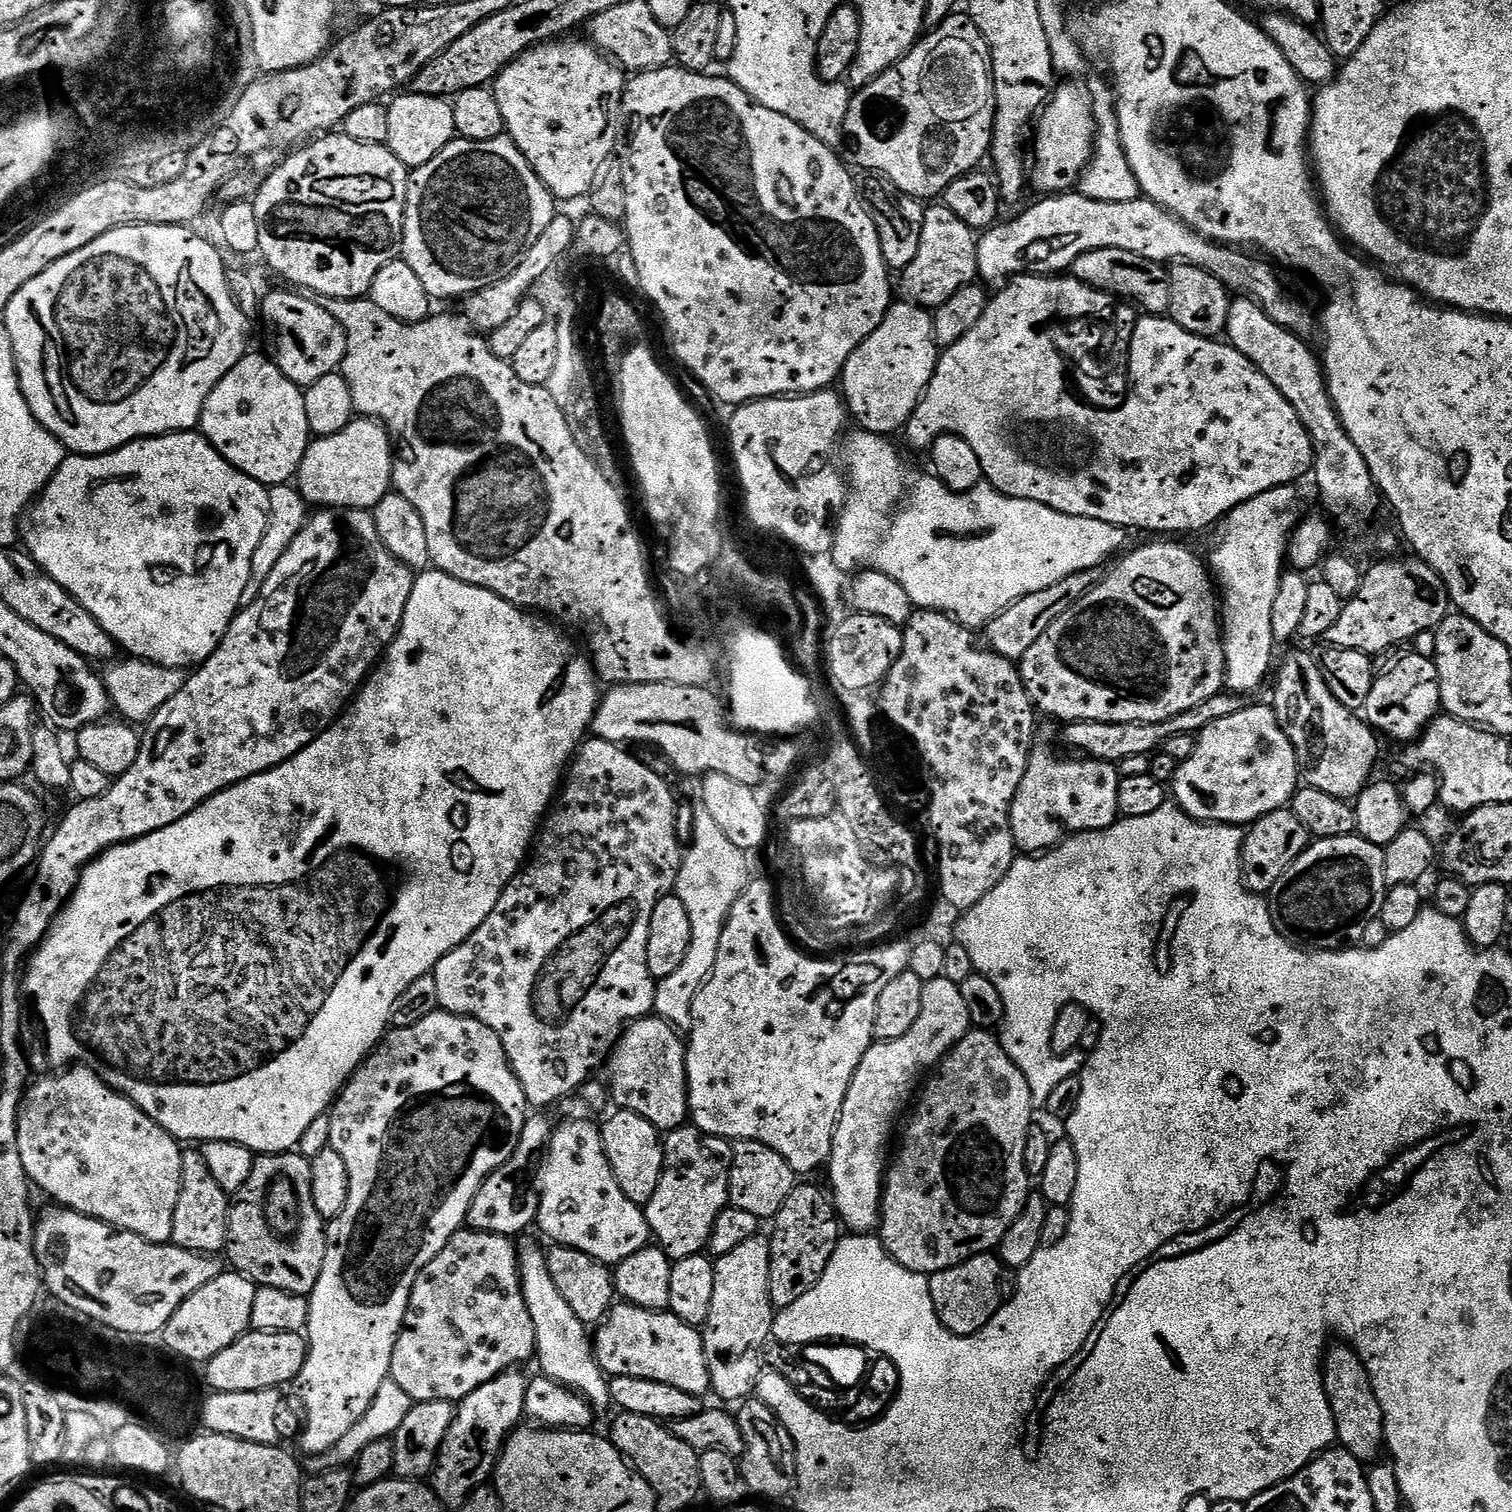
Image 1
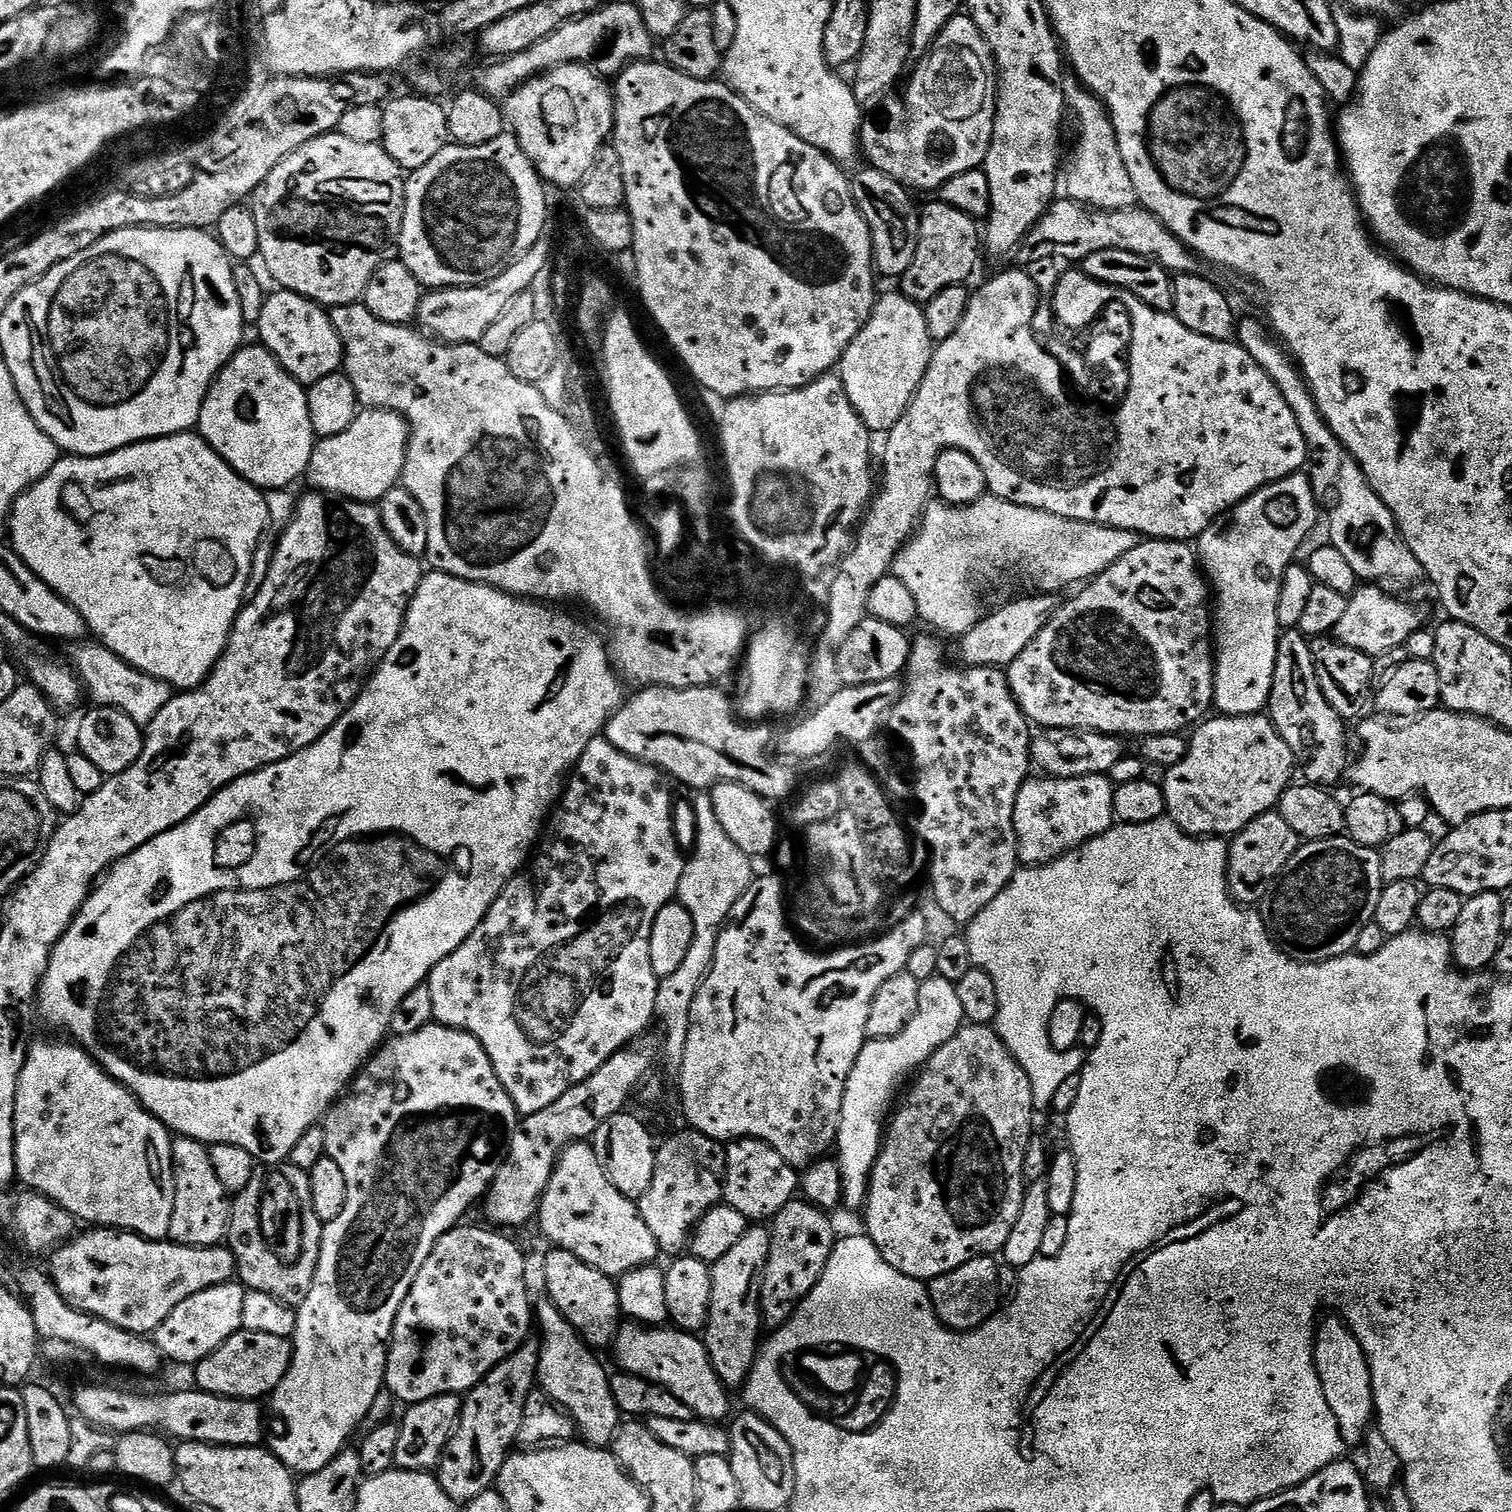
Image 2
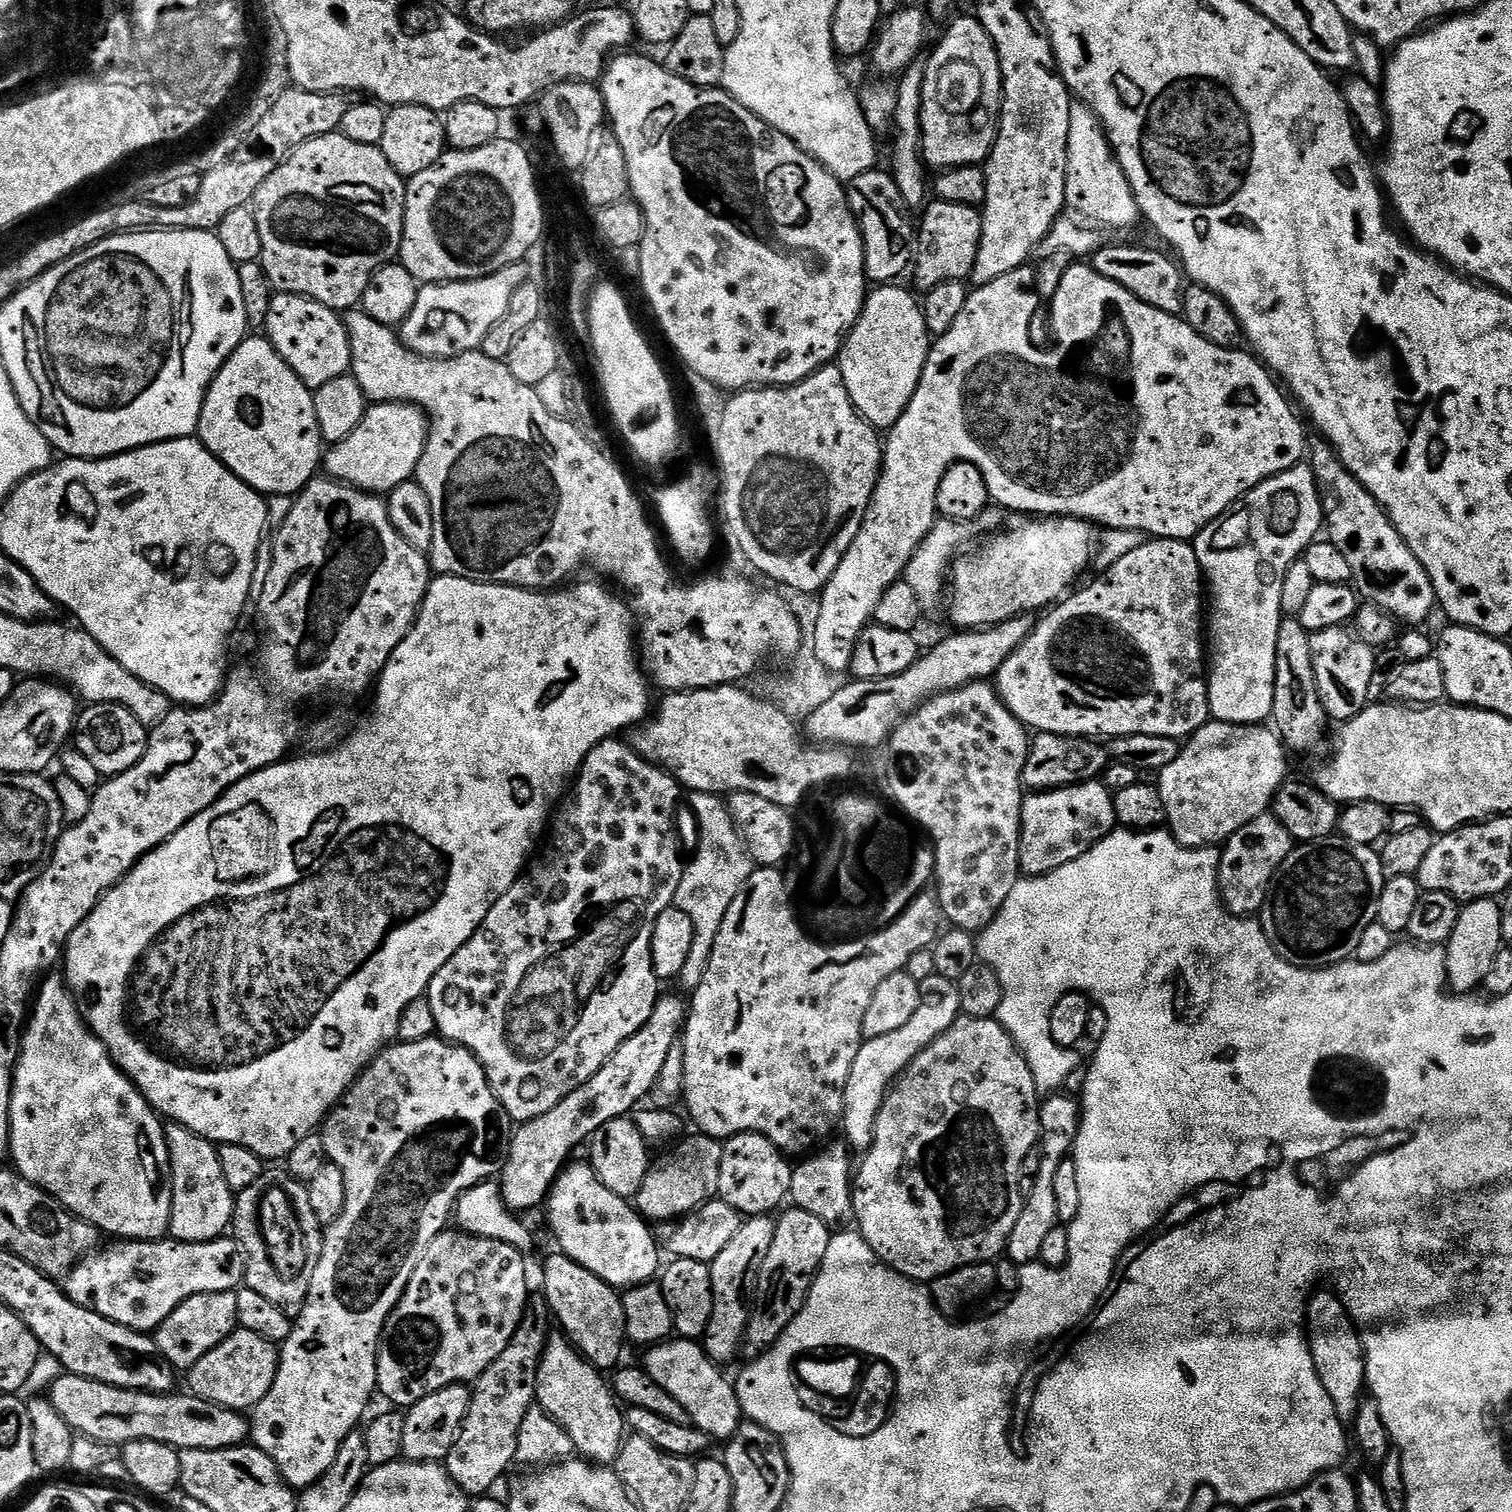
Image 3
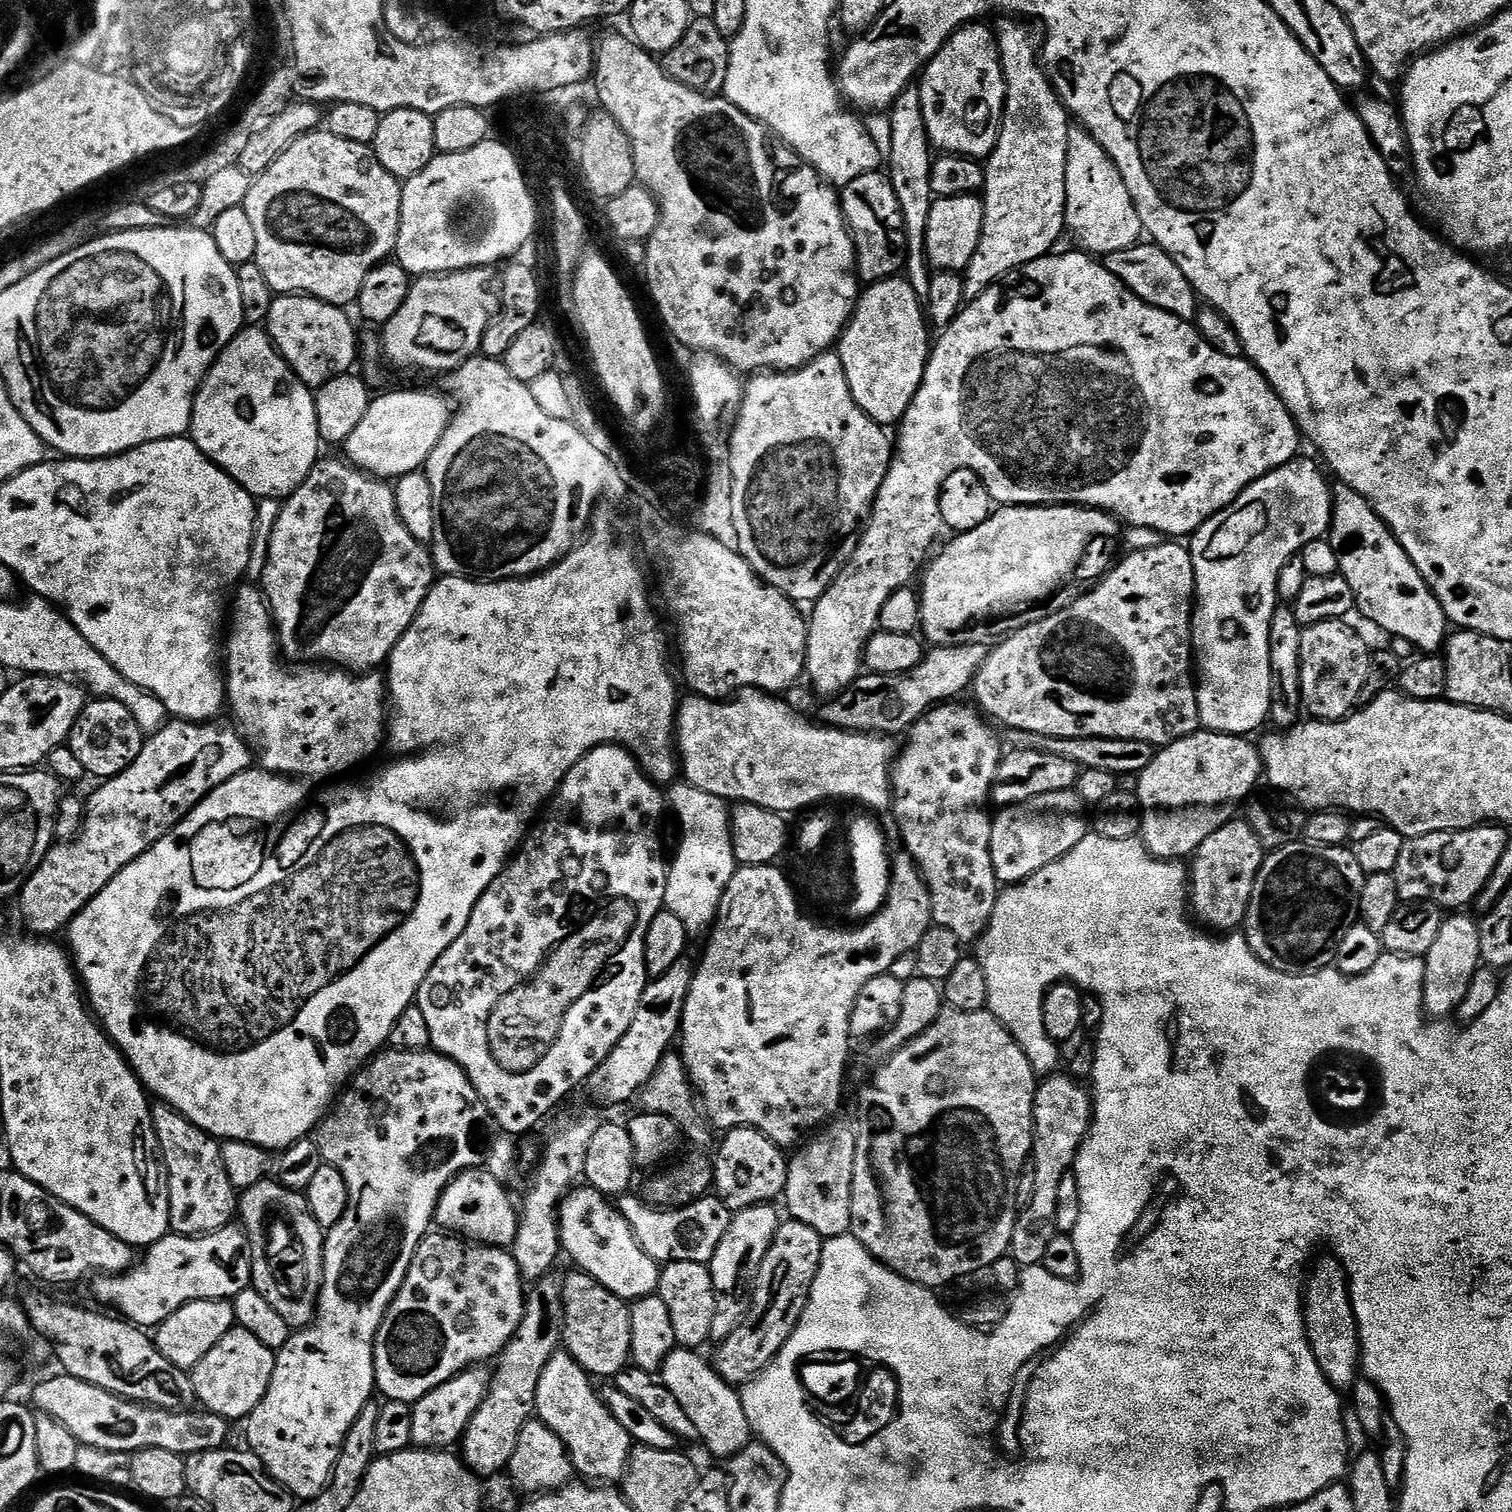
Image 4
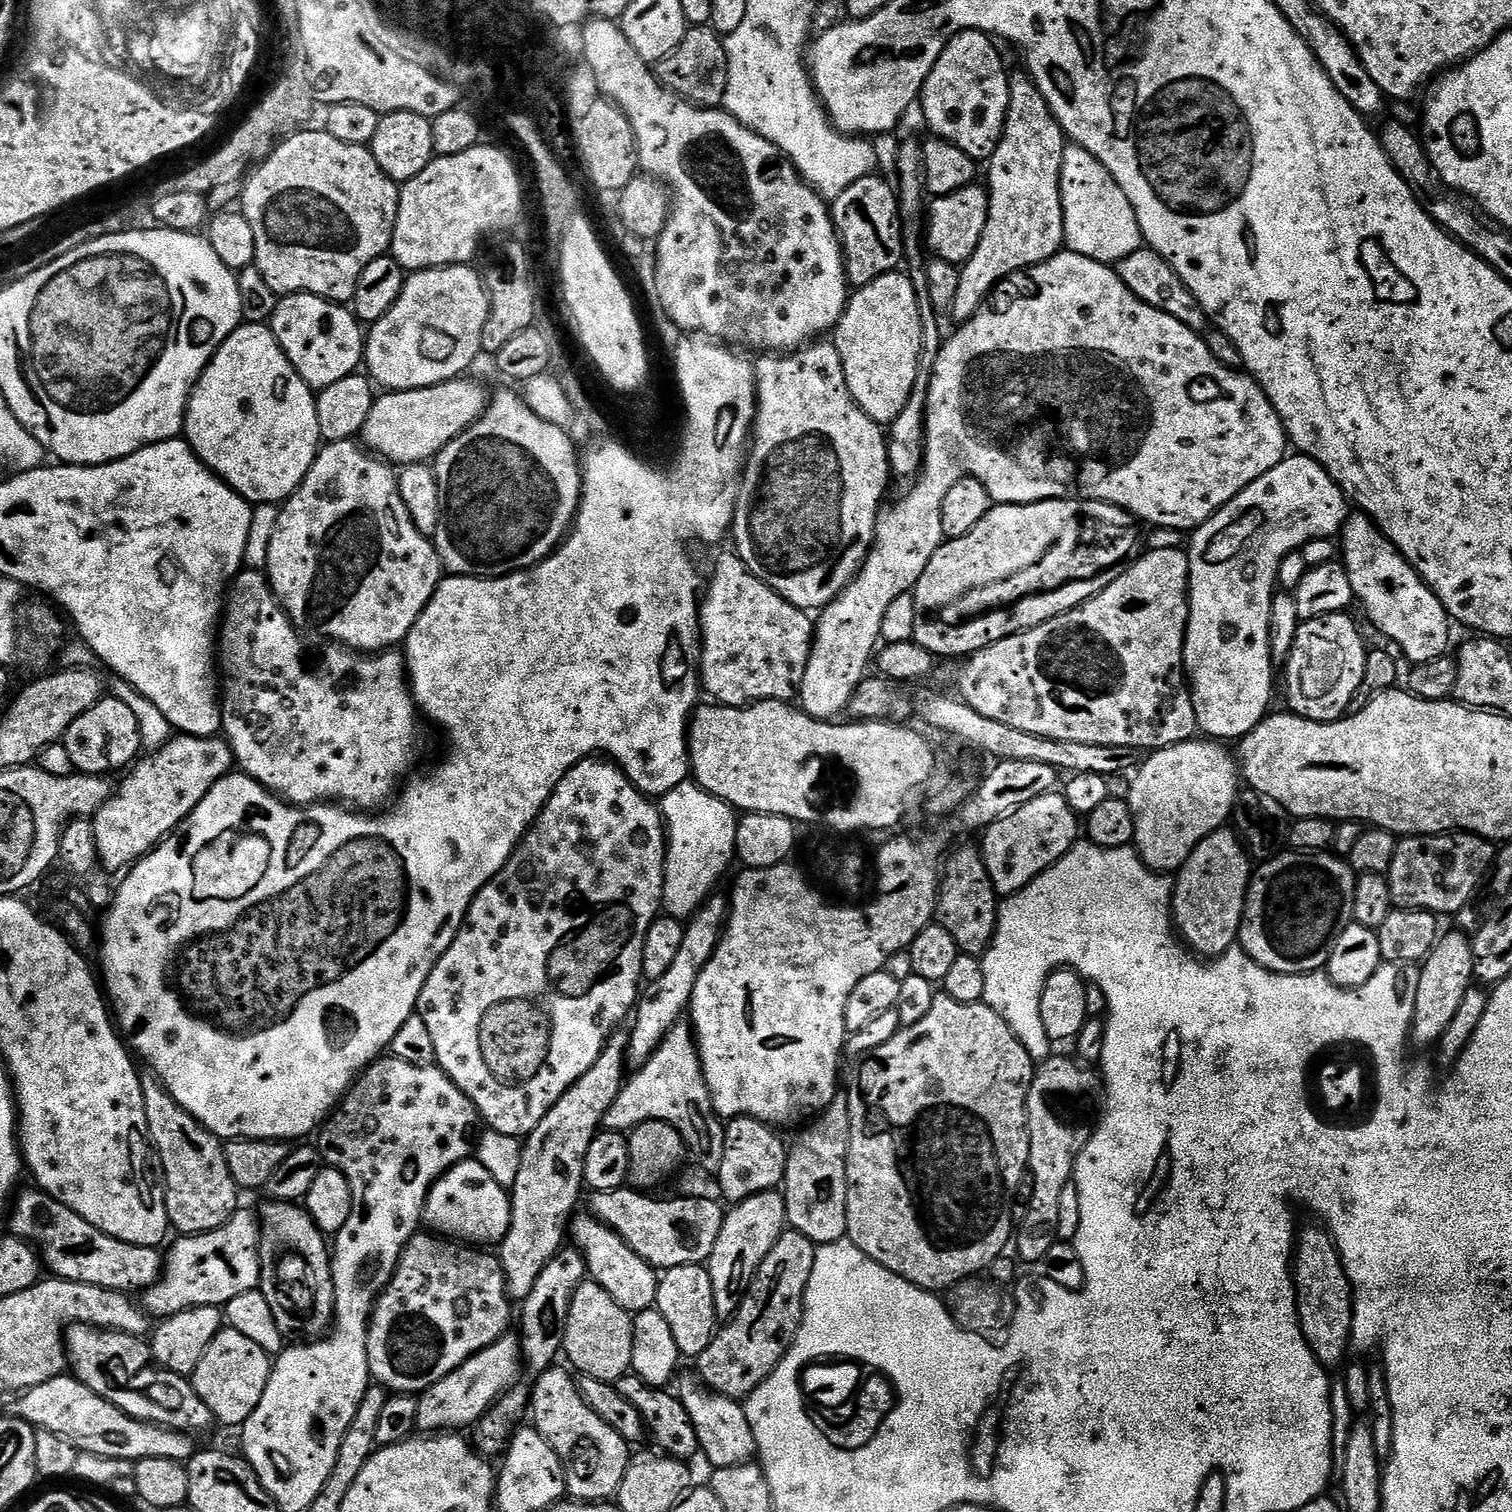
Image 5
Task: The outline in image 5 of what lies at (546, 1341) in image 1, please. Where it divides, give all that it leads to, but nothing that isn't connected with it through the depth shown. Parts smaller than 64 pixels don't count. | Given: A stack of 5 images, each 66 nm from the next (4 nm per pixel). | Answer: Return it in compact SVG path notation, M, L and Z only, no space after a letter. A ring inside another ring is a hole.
M553 1366L547 1372L541 1372L535 1377L536 1385L530 1388L530 1420L534 1427L541 1432L554 1446L554 1454L564 1464L564 1487L567 1495L576 1502L608 1502L615 1497L622 1482L622 1474L626 1474L630 1446L620 1437L618 1430L606 1426L598 1414L584 1400L580 1393L577 1377L567 1367Z

